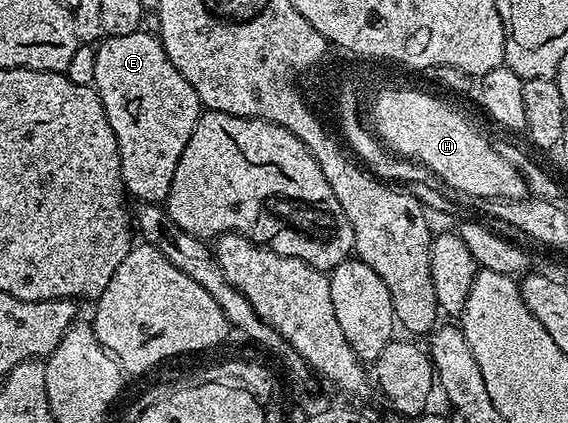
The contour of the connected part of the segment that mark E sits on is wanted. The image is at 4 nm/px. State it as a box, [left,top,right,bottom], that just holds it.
[92,30,203,204]

